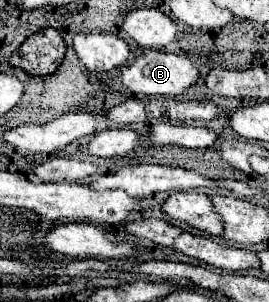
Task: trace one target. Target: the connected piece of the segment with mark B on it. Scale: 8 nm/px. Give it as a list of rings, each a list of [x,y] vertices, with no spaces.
[[[148,50],[134,58],[132,64],[120,68],[120,80],[124,86],[128,86],[134,94],[146,94],[146,96],[178,96],[186,88],[194,86],[198,80],[198,70],[188,62],[184,56],[166,54],[160,50]]]

